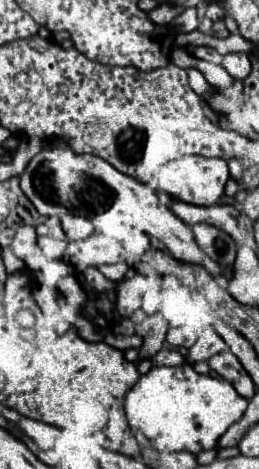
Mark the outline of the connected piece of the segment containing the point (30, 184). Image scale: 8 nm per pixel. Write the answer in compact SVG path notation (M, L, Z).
M44 149L40 151L20 175L20 187L24 195L32 201L40 215L78 215L86 219L94 219L96 215L104 213L104 217L112 217L112 213L120 213L120 223L130 223L142 233L160 239L170 255L184 263L202 265L210 275L224 275L230 279L230 267L222 267L216 261L210 261L198 243L194 241L190 225L178 219L170 205L166 205L148 185L116 171L110 163L96 155L76 155L72 149Z

